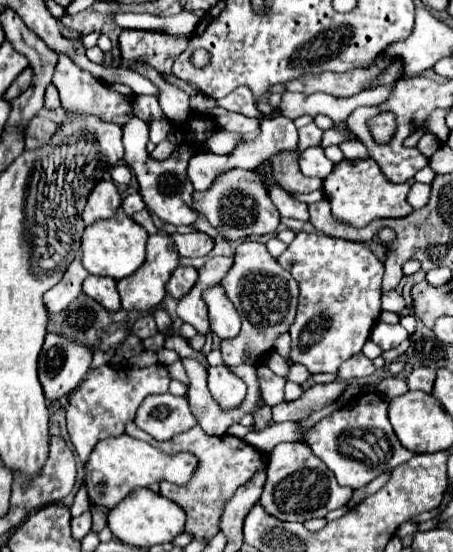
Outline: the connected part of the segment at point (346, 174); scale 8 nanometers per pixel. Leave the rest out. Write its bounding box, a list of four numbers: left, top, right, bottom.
[323,159,415,227]

